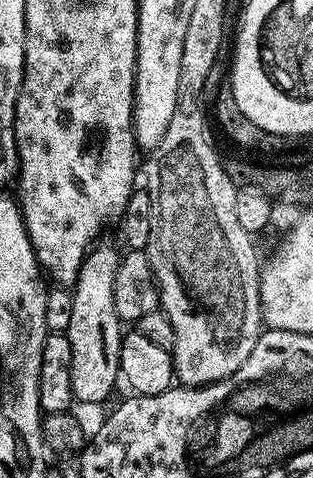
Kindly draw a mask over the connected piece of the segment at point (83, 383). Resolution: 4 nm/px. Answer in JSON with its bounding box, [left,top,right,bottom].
[66,245,124,402]

